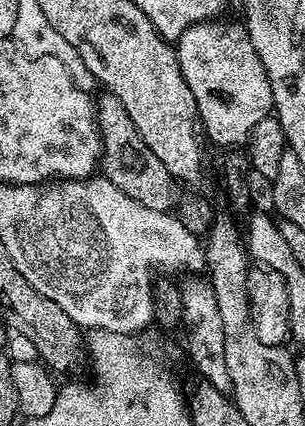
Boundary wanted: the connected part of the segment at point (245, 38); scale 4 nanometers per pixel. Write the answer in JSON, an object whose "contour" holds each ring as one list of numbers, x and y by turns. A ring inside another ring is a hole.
{"contour":[[202,22,199,24,192,24,186,30,186,32,181,35,177,41,175,41,175,47,177,50,177,57,179,58,179,70,183,74,183,78,187,82,187,90,191,90,191,98,195,98,195,106,197,107,197,119,199,121,200,127,203,129,204,135,207,137,209,135,209,140,213,144,218,144,221,148,229,148,225,150,237,150,240,148,237,148,240,146,248,145,249,143,249,135,251,134,251,130,255,130,255,126,258,125,259,122,263,122,263,118,267,118,272,112,273,112,273,95,271,94,271,82,267,82,267,70,263,70,263,62,259,62,259,54,255,54,255,46,251,46,251,38,249,37,249,31,245,29,244,23,237,22,237,24,221,24,225,22]]}

